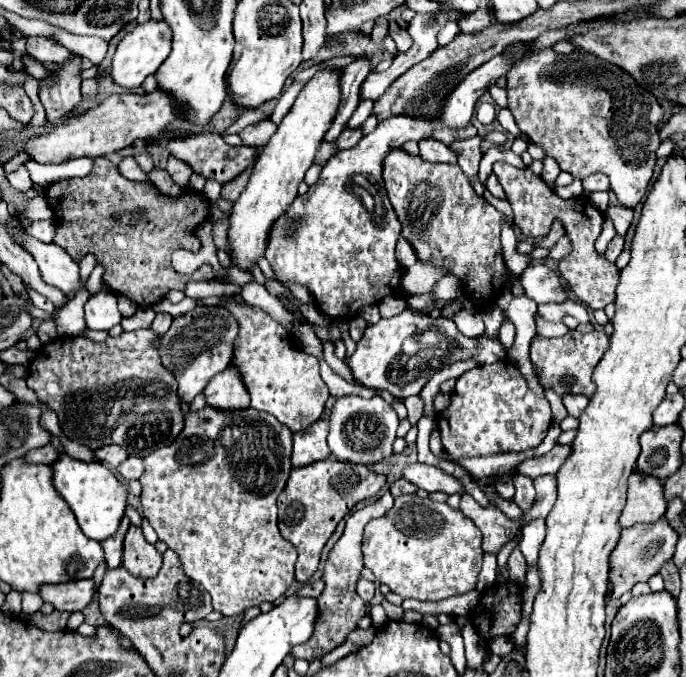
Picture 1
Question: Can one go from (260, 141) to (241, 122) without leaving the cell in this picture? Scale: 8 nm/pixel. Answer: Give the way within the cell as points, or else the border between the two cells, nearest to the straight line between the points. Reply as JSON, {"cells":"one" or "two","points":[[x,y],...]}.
{"cells":"two","points":[[239,134],[248,125],[254,125],[258,121],[264,121],[264,119],[271,119]]}

